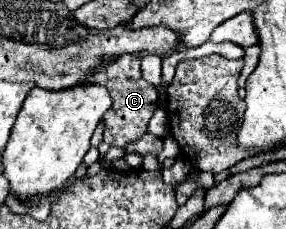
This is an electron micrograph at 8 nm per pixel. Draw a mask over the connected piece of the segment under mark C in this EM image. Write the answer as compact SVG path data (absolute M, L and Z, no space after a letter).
M124 54L118 60L114 60L112 64L108 64L106 68L102 66L100 70L96 70L92 76L88 76L84 80L84 84L98 84L98 86L106 86L112 98L112 108L104 114L104 142L108 142L110 146L118 146L124 148L124 144L132 144L132 140L138 140L148 126L148 120L154 116L156 108L158 108L158 90L154 84L148 84L142 74L140 74L140 56L132 56L132 54Z

